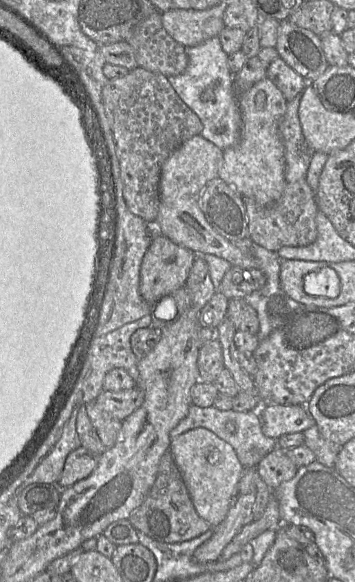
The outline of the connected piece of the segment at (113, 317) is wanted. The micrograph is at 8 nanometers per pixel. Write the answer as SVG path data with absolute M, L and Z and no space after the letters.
M113 156L112 164L118 202L118 227L114 258L111 264L109 282L95 338L102 337L126 324L151 314L151 306L140 294L140 269L155 230L152 225L133 214L127 207L123 197L123 181L117 156Z

